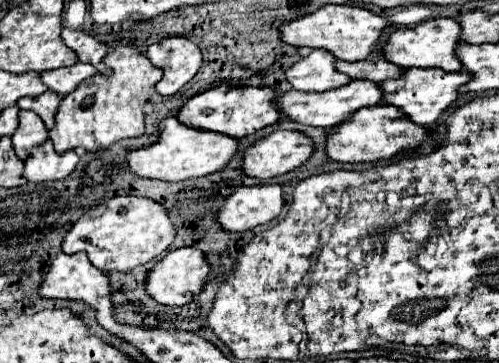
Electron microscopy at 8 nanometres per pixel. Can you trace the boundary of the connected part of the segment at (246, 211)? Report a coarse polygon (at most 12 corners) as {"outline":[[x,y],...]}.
{"outline":[[281,185],[239,187],[219,209],[227,231],[277,219]]}

